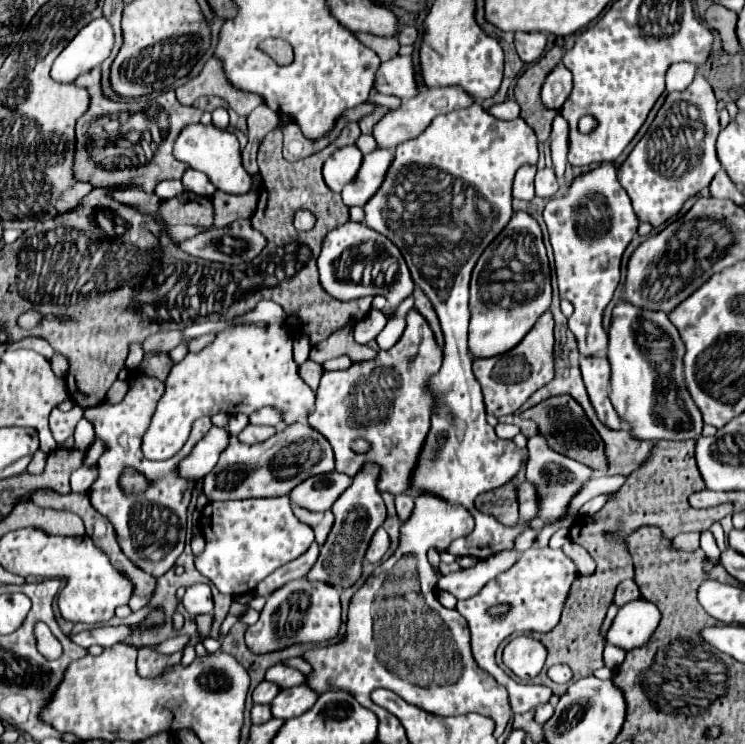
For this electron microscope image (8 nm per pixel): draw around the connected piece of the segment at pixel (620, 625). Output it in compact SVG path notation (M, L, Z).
M635 599L625 603L607 631L607 643L621 647L623 651L633 651L645 647L653 631L661 621L661 613L655 603L647 599Z

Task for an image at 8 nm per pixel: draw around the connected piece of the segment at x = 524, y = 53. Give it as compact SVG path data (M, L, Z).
M515 33L515 49L523 63L535 63L547 43L545 33Z

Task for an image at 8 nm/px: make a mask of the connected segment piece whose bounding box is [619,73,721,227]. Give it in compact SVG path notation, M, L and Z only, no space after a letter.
M701 73L695 75L687 89L667 93L649 131L619 167L619 181L629 193L639 221L649 221L653 227L659 227L675 217L689 197L709 185L721 169L715 153L719 129L717 99Z

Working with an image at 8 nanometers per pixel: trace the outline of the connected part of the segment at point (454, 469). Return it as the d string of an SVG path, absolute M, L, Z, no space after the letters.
M473 103L465 109L457 109L447 115L439 115L433 119L433 123L415 139L409 139L395 149L393 163L387 171L385 181L377 189L377 193L365 203L365 225L373 231L385 235L391 239L399 251L403 253L411 277L415 285L423 289L423 293L433 303L433 309L439 317L445 347L443 347L443 367L437 375L431 377L431 389L437 399L437 407L433 409L431 417L431 431L427 435L427 441L423 445L423 451L417 461L417 469L413 473L413 487L423 493L435 493L447 501L455 501L465 505L471 515L475 517L475 529L473 533L465 535L463 539L457 539L449 545L449 553L455 557L471 555L477 559L487 559L495 553L501 553L505 549L513 547L513 539L517 533L525 529L525 523L531 521L537 513L537 499L535 499L535 487L525 481L519 485L519 521L515 527L505 527L493 519L493 515L485 515L483 511L477 511L475 497L479 493L497 489L505 485L517 471L523 459L527 459L527 451L515 447L513 441L503 441L495 435L493 427L485 421L485 405L481 387L471 371L473 357L467 349L467 325L469 325L469 279L471 271L481 255L481 251L487 247L489 241L493 241L499 231L509 221L513 209L511 209L511 183L515 171L523 163L537 163L539 151L537 151L537 137L533 135L533 129L521 119L513 121L501 121L489 115L479 103Z

